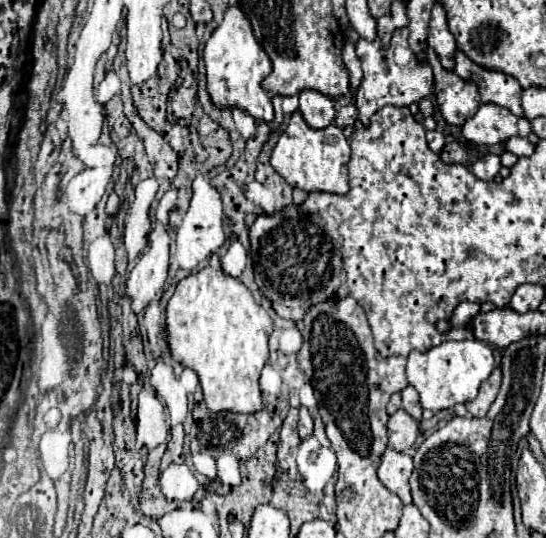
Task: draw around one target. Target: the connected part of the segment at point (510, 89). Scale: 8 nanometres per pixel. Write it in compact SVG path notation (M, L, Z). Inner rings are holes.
M461 51L455 53L457 67L455 73L459 77L465 77L465 81L473 81L479 89L481 103L495 103L499 107L507 107L517 117L525 117L525 111L521 107L521 85L509 75L481 69L479 65L471 63Z

